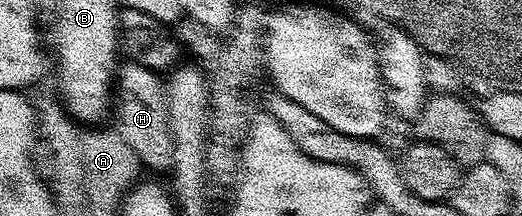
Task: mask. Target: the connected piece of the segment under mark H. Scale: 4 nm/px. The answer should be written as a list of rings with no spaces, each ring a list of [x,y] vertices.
[[[127,62],[118,69],[115,81],[115,131],[125,144],[133,149],[140,163],[159,172],[170,171],[173,165],[174,142],[170,132],[168,100],[162,77],[134,62]]]

